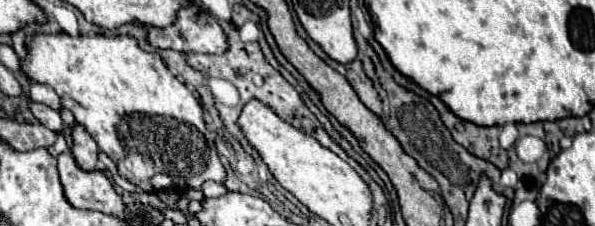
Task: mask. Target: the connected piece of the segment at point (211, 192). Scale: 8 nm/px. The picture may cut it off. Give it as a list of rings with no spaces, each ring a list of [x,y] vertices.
[[[207,181],[202,186],[202,192],[205,197],[219,197],[226,194],[228,190],[223,184]]]

